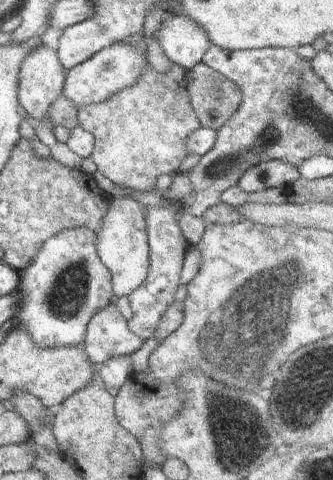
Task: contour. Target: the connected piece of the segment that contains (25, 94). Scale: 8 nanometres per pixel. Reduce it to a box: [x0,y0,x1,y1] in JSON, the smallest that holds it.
[18,44,66,129]

